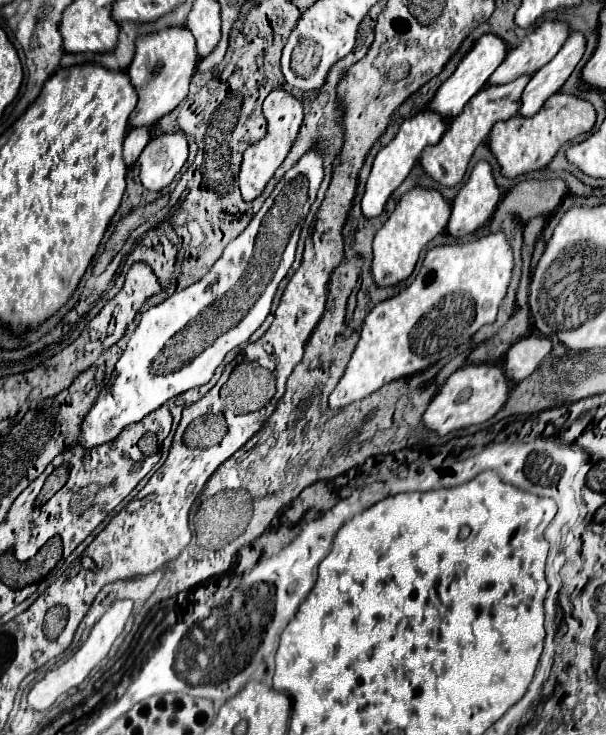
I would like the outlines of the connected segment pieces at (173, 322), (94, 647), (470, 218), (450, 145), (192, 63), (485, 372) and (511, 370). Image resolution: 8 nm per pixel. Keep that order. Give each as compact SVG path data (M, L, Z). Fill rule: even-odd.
M315 141L313 149L281 177L251 225L225 247L209 273L141 315L111 379L83 417L75 445L89 451L115 441L127 425L141 421L175 395L207 385L225 355L249 341L267 319L275 291L295 261L301 229L323 181L323 167L325 159Z
M129 599L115 601L115 603L107 609L107 613L99 619L99 623L91 629L87 641L81 645L81 649L79 649L69 661L65 661L61 667L53 669L53 671L49 671L41 681L37 681L37 683L33 685L33 689L31 689L29 695L27 695L27 709L45 711L45 709L49 709L61 695L65 695L69 689L81 685L83 679L107 657L113 641L121 635L127 619L129 619L129 615L131 615L131 609L133 609L133 601L129 601Z
M479 161L473 167L467 183L453 199L453 213L447 225L447 233L451 237L463 237L483 227L499 201L501 189L493 179L491 165L487 161Z
M521 75L521 77L517 77L517 79L513 79L505 85L489 85L485 89L481 89L473 97L473 101L469 101L465 105L463 113L457 119L453 119L445 137L437 145L433 145L433 147L429 147L421 153L421 167L425 169L425 173L445 187L455 187L457 183L461 183L473 151L483 141L487 141L487 137L489 137L487 133L493 129L493 125L497 121L511 119L513 115L519 113L519 109L521 109L519 99L521 99L521 93L523 93L525 85L529 83L529 77L533 77L533 75Z
M167 27L151 35L141 35L135 41L133 65L127 69L131 85L139 95L139 103L129 117L131 127L153 127L163 115L171 113L187 97L189 81L195 73L197 61L199 55L195 49L195 39L187 27Z
M465 365L459 371L455 371L447 379L447 383L439 389L439 393L433 397L431 405L427 407L427 411L423 415L423 423L425 423L425 427L437 431L439 435L447 435L447 433L463 429L463 427L485 423L507 403L509 393L511 393L509 381L497 365ZM467 389L471 391L469 399L457 401L457 397Z
M535 335L523 337L507 351L507 359L505 359L507 377L515 383L527 379L537 369L541 359L549 355L551 349L553 343L547 337L535 337Z

